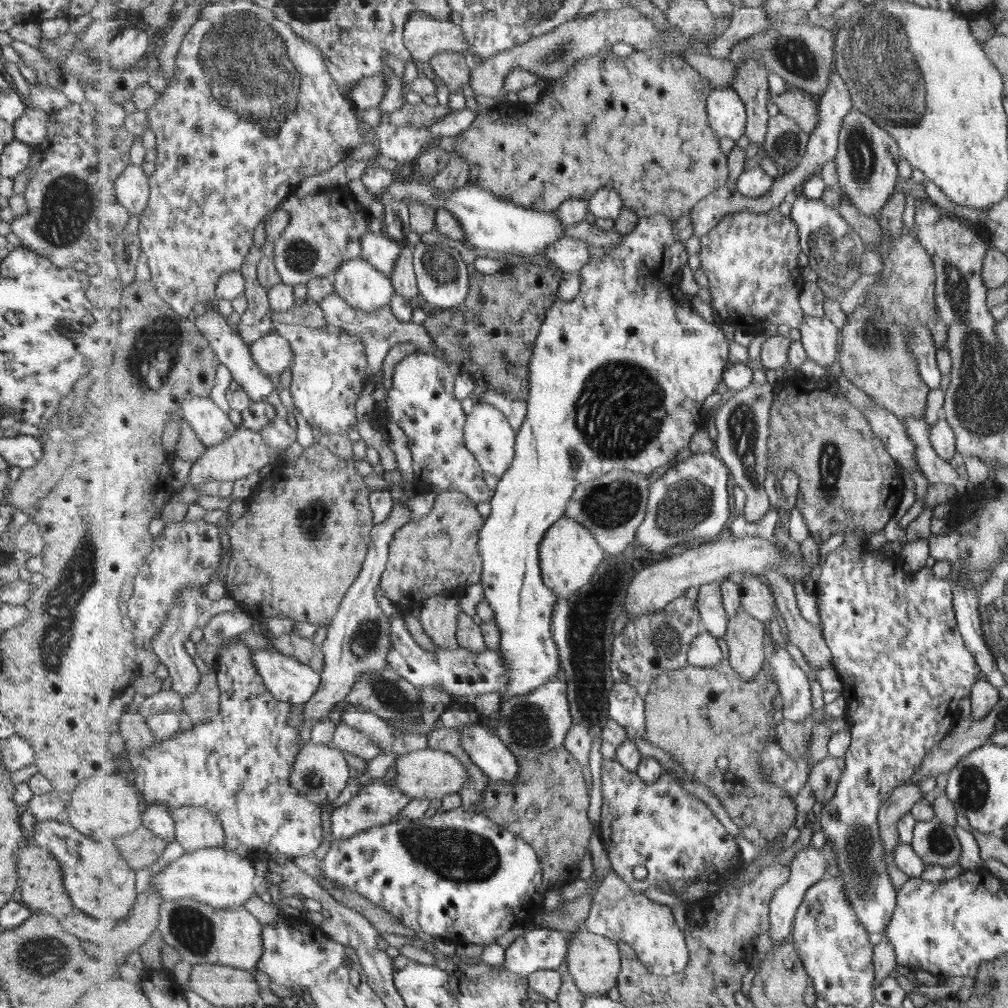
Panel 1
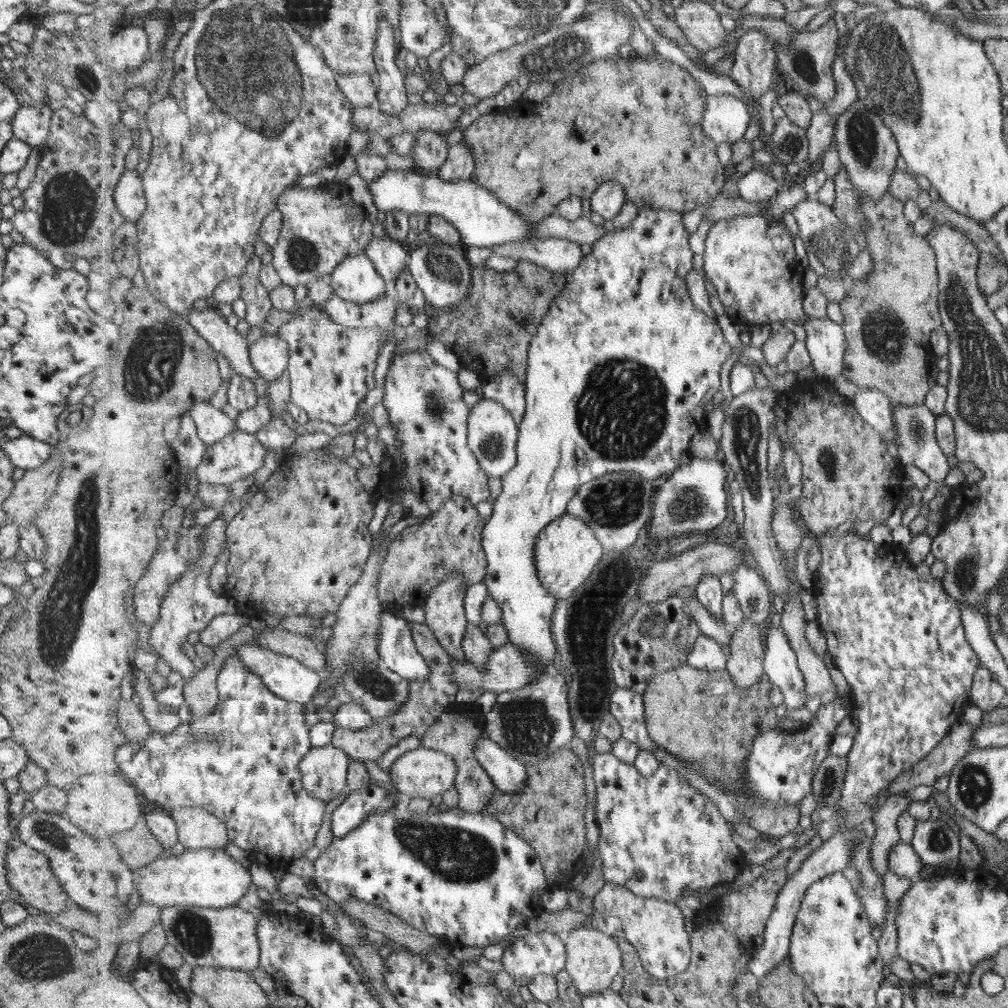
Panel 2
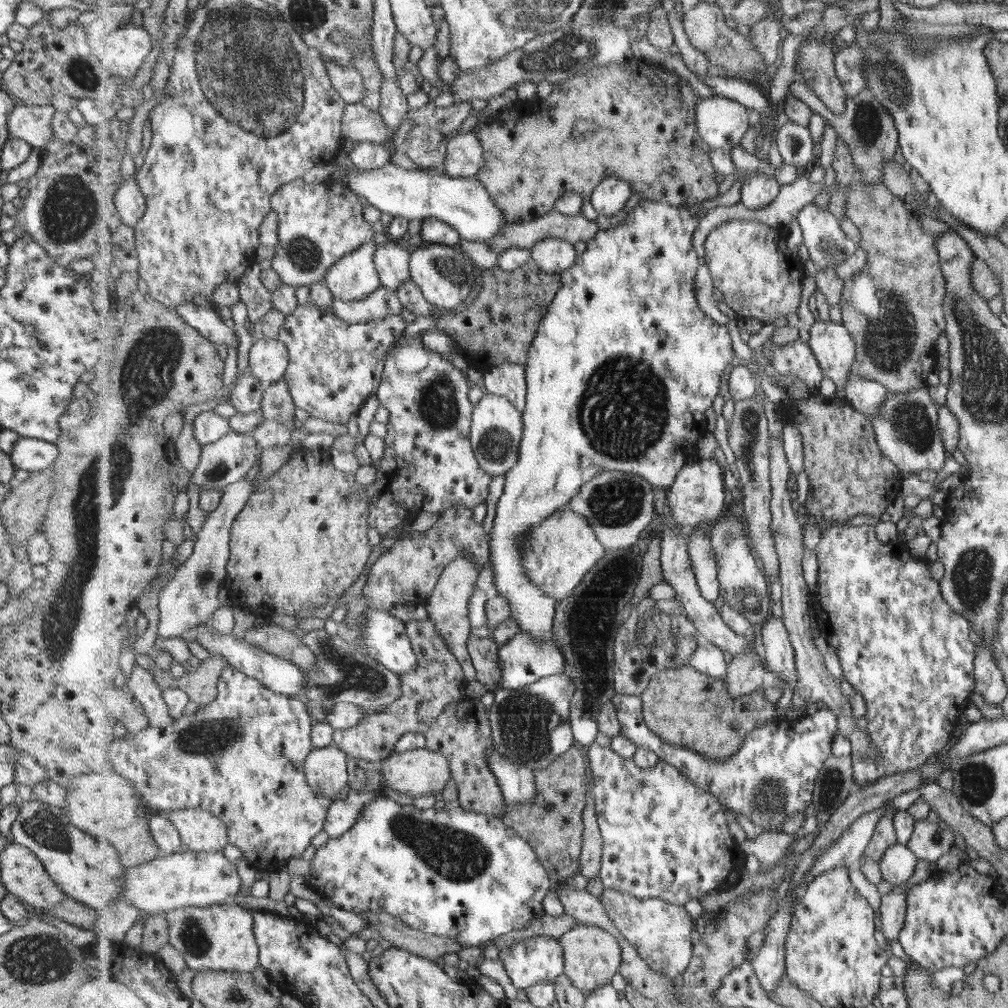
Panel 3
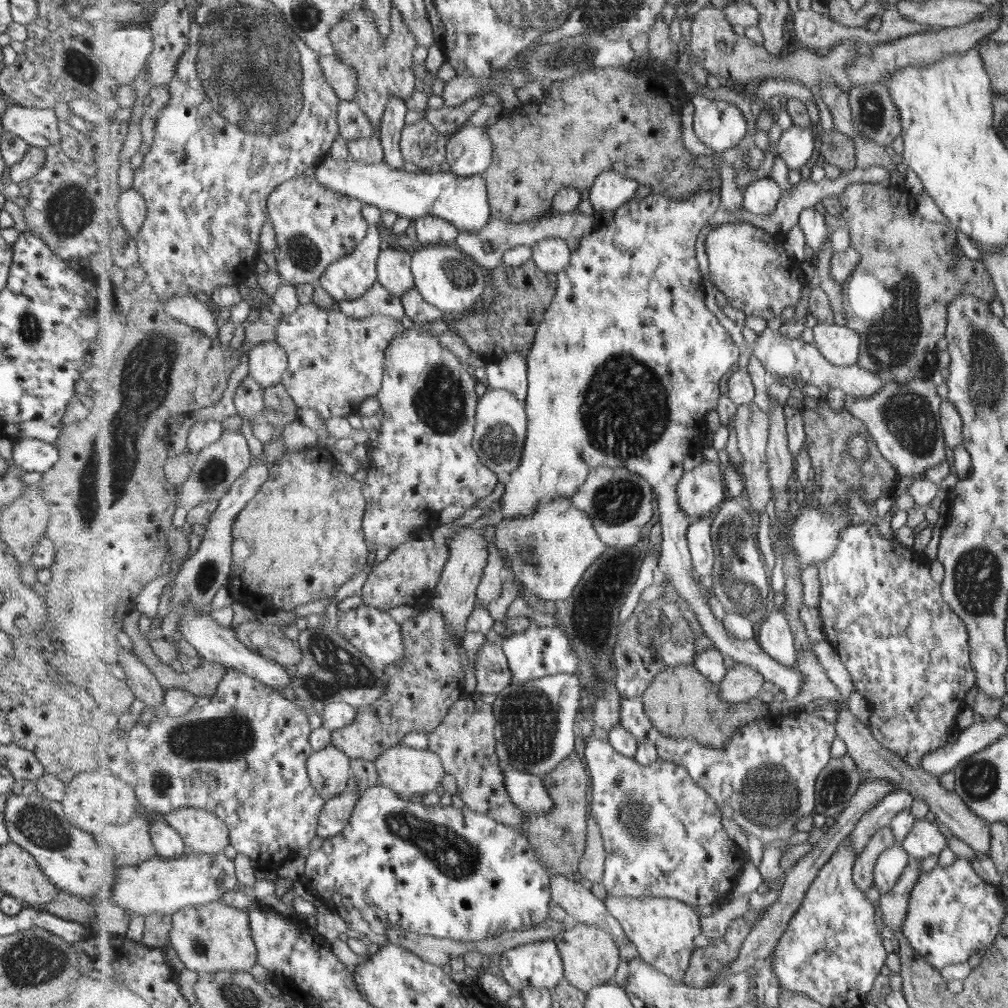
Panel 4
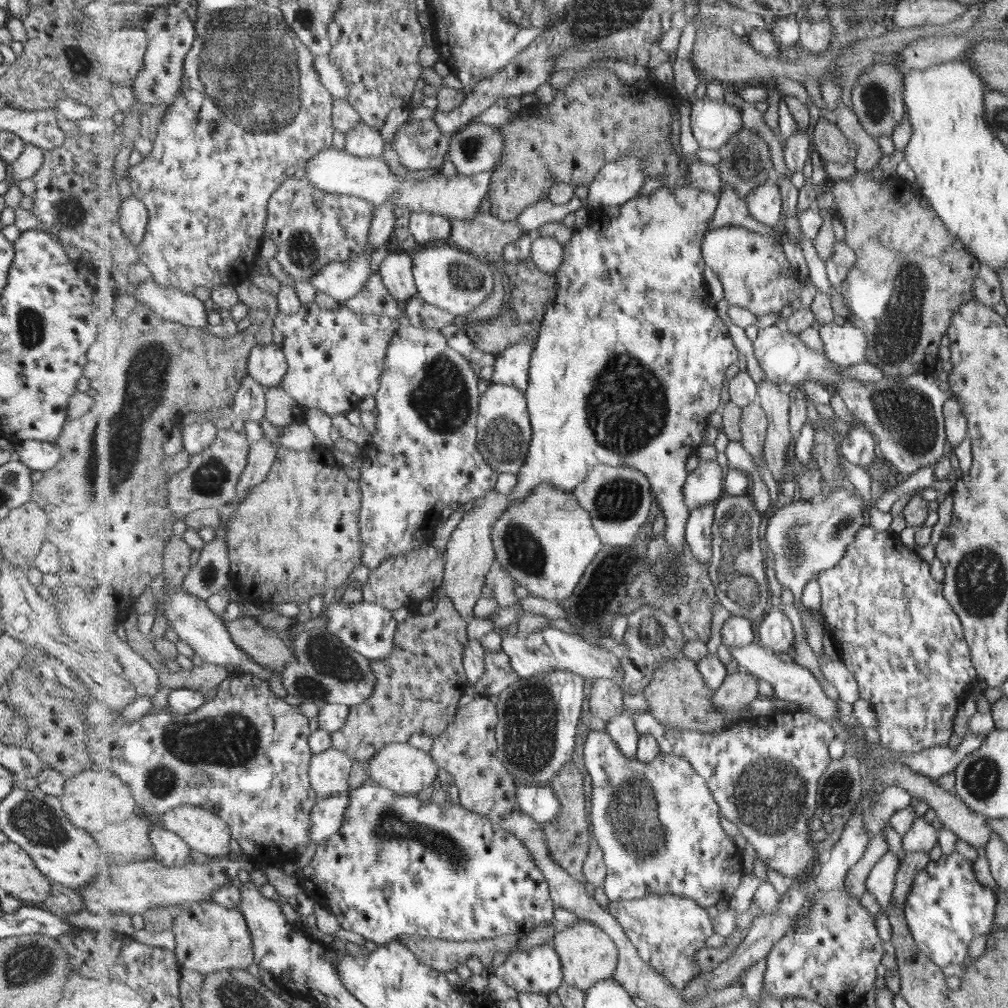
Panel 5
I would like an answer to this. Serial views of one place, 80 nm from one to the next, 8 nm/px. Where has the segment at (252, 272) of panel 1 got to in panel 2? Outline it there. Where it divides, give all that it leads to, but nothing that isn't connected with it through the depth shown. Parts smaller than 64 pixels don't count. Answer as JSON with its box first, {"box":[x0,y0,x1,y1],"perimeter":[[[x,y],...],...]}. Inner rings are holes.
{"box":[241,255,273,326],"perimeter":[[[255,255],[241,276],[242,300],[246,304],[245,320],[252,326],[263,326],[273,306],[270,290],[260,279],[261,269],[261,256]]]}

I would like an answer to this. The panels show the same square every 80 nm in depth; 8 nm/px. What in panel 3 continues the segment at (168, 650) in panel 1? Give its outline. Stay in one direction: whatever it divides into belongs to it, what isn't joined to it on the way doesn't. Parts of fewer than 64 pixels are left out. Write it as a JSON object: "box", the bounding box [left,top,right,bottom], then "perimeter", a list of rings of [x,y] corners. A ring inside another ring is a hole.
{"box":[157,477,256,638],"perimeter":[[[247,477],[243,478],[242,482],[230,484],[223,489],[220,505],[209,514],[197,533],[198,539],[195,541],[193,553],[173,575],[173,580],[162,588],[157,633],[159,638],[183,636],[195,626],[211,623],[215,612],[223,606],[219,600],[219,586],[226,582],[227,565],[231,556],[231,529],[236,517],[245,509],[256,489],[255,480]]]}

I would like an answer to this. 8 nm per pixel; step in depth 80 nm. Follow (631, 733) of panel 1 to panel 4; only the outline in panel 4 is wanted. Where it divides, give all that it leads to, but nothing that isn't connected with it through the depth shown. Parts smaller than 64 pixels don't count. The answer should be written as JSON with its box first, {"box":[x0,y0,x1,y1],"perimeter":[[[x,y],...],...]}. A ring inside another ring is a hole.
{"box":[620,698,839,844],"perimeter":[[[643,698],[622,699],[620,723],[633,733],[638,742],[655,743],[660,754],[660,763],[670,760],[685,766],[692,777],[703,788],[707,789],[717,804],[722,808],[725,817],[734,819],[741,828],[758,837],[762,844],[773,840],[790,838],[796,831],[796,824],[816,810],[816,784],[824,768],[832,759],[832,744],[839,738],[836,724],[817,714],[803,712],[785,717],[773,718],[767,715],[759,722],[748,724],[737,730],[730,743],[724,749],[708,747],[696,740],[695,737],[668,737],[663,734],[646,714]]]}

